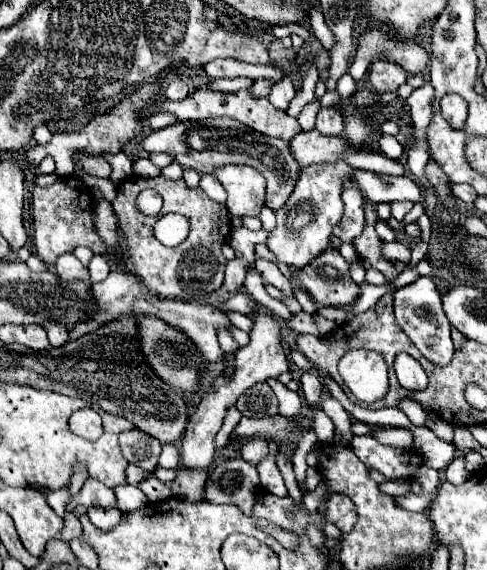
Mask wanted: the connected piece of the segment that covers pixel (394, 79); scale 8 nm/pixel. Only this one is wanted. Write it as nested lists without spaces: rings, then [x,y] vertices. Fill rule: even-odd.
[[[375,60],[369,68],[369,82],[377,94],[383,92],[395,92],[397,86],[405,84],[407,72],[401,66],[395,66],[393,62],[385,60]]]

